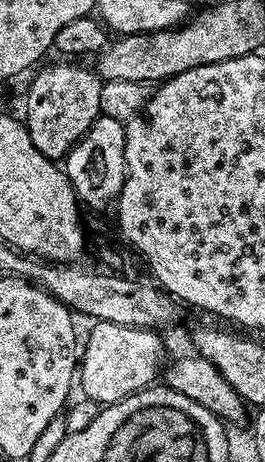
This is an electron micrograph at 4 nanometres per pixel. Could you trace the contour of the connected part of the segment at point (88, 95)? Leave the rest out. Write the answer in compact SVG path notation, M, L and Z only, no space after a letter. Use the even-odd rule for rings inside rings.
M59 60L56 66L44 65L39 75L31 82L27 90L27 118L25 125L33 144L37 144L37 152L52 160L66 159L67 153L71 151L89 132L89 128L101 116L101 88L104 81L94 69L86 70L83 66L70 66L70 61Z

